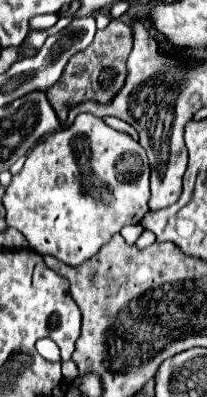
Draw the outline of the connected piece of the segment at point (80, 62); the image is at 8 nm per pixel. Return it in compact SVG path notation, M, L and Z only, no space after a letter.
M111 20L111 24L105 30L97 30L95 40L89 48L71 56L71 60L63 70L61 80L53 88L45 90L47 100L55 106L55 114L59 116L61 126L65 126L71 104L81 104L85 100L109 104L115 98L115 94L119 92L119 88L123 88L127 78L127 56L131 48L133 48L131 28L121 20Z

